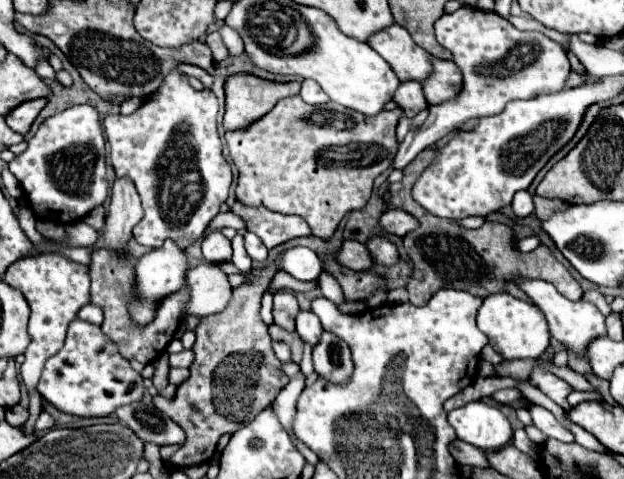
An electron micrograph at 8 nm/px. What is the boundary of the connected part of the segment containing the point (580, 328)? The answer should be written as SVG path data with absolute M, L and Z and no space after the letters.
M516 278L516 284L518 288L544 312L546 320L548 320L548 326L550 326L550 334L552 338L556 338L558 342L562 342L568 350L574 350L578 352L580 356L586 356L586 346L590 340L598 338L598 336L604 336L606 334L606 324L604 324L604 316L600 314L600 310L590 304L590 302L584 302L584 300L578 300L578 302L572 302L568 298L564 298L556 288L554 284L550 282L542 282L542 280L528 280L528 278Z

